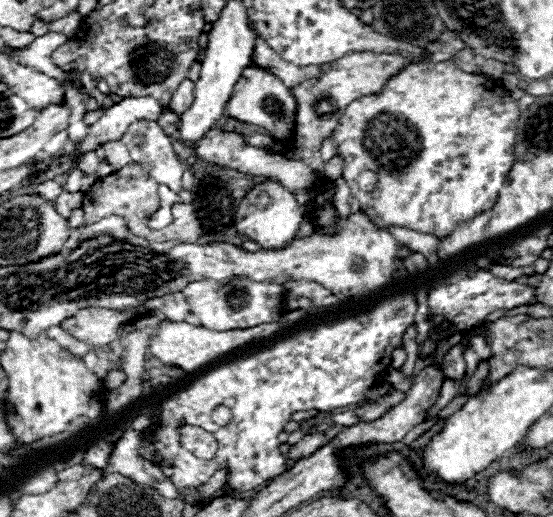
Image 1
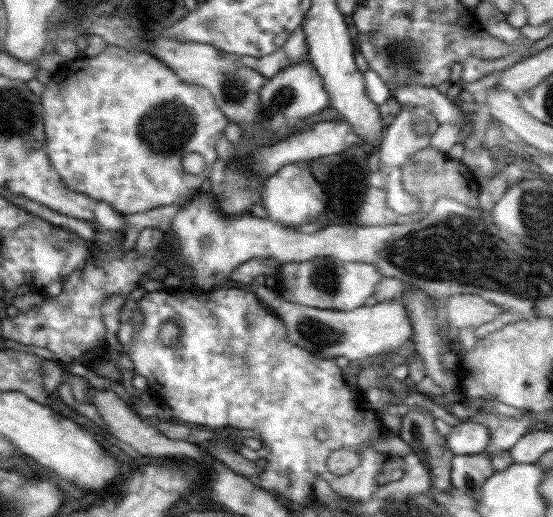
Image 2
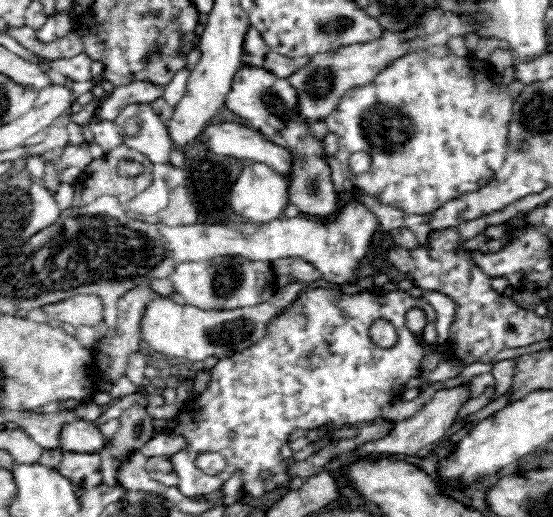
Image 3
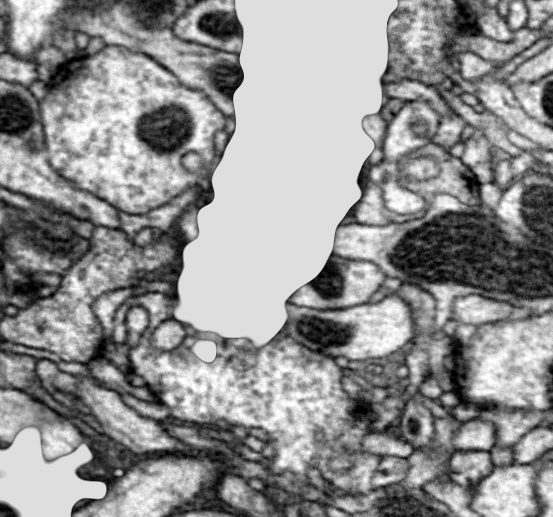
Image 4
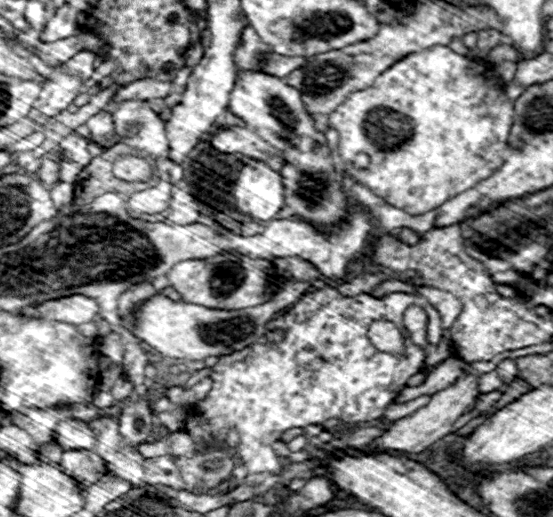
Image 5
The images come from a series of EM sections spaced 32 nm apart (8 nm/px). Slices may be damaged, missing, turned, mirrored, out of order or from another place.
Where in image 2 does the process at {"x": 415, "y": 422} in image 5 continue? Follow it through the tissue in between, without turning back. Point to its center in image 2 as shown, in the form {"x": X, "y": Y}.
{"x": 122, "y": 423}

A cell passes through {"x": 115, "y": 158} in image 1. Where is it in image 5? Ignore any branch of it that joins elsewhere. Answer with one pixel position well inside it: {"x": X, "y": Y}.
{"x": 101, "y": 125}

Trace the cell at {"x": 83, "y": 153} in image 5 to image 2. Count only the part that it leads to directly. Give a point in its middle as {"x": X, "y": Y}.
{"x": 482, "y": 160}

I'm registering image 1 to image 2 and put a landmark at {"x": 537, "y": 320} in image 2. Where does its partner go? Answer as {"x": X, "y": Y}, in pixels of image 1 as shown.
{"x": 22, "y": 333}

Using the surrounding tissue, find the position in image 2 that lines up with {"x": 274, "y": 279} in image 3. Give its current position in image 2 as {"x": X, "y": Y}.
{"x": 278, "y": 279}

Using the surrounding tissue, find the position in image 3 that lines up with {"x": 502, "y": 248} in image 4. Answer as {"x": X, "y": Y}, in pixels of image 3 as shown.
{"x": 50, "y": 248}

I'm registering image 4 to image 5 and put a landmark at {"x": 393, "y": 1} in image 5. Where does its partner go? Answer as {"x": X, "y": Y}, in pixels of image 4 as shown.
{"x": 159, "y": 1}

